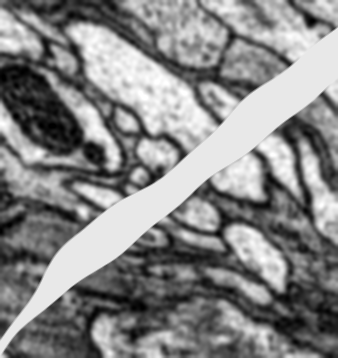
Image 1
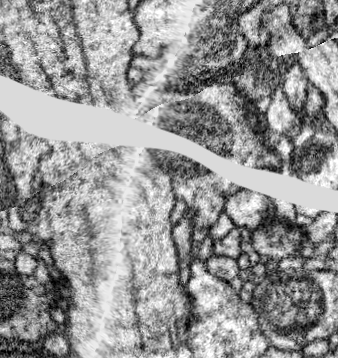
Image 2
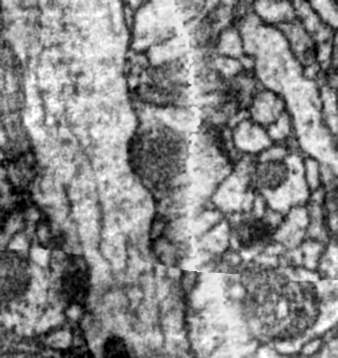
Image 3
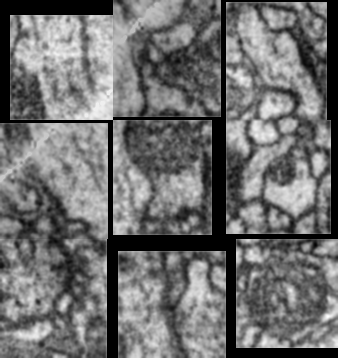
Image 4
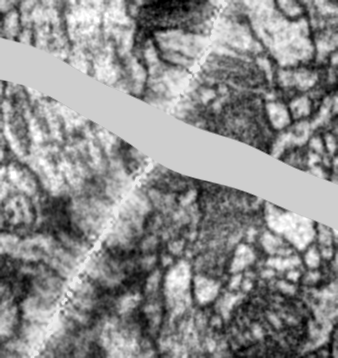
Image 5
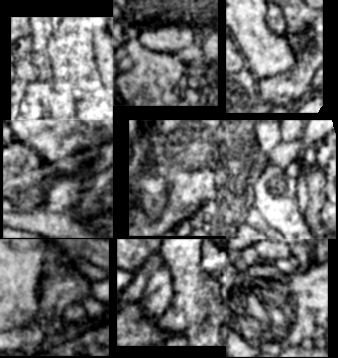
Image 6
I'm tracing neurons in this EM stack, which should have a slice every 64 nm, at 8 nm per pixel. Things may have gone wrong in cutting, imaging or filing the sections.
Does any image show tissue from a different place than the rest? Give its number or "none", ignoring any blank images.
1

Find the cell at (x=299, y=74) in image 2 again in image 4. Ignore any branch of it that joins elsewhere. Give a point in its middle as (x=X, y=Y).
(x=276, y=104)

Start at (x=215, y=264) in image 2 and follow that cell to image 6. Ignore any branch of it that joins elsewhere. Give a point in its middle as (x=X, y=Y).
(x=212, y=258)

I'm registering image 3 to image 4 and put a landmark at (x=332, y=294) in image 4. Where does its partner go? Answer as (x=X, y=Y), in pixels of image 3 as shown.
(x=327, y=303)

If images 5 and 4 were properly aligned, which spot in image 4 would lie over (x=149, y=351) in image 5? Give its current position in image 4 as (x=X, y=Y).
(x=162, y=337)

